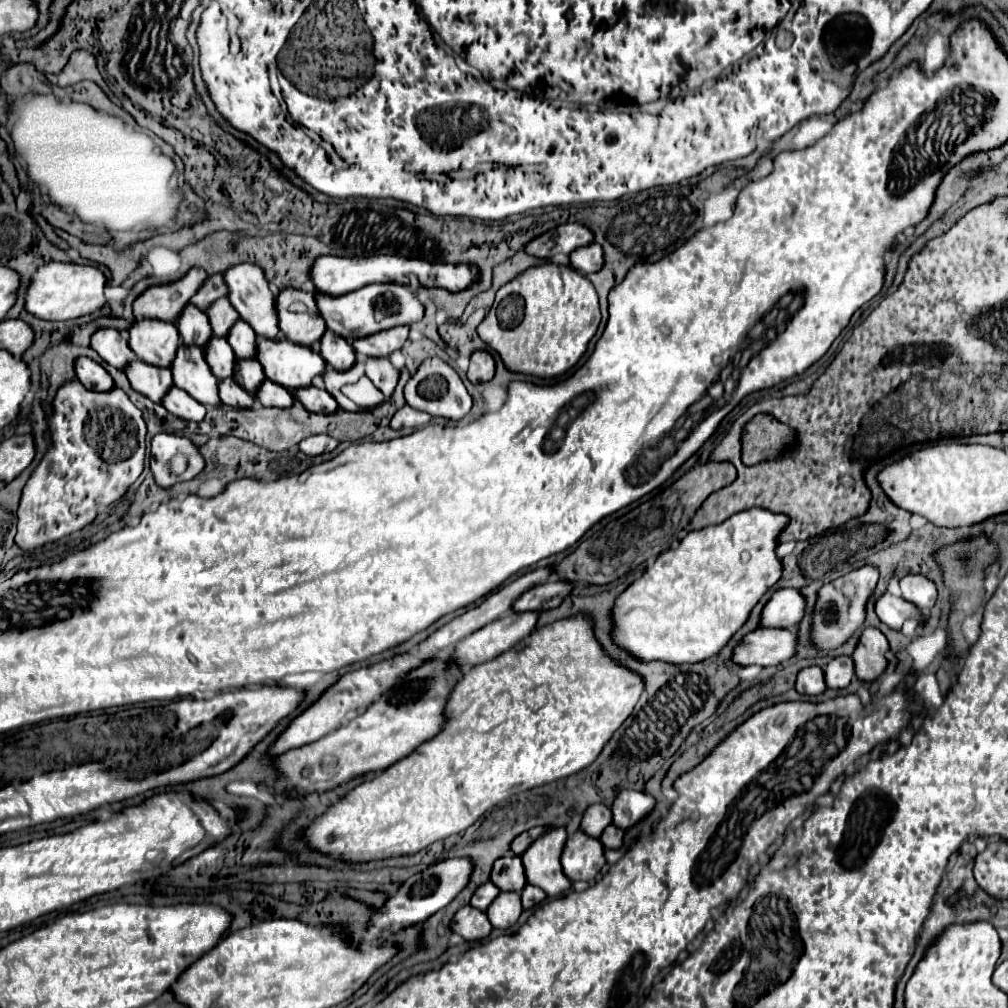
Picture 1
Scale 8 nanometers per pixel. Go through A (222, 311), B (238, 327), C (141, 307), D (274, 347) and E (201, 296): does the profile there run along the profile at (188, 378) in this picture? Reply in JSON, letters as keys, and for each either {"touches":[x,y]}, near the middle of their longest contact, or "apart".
{"A":"apart","B":"apart","C":"apart","D":"apart","E":"apart"}

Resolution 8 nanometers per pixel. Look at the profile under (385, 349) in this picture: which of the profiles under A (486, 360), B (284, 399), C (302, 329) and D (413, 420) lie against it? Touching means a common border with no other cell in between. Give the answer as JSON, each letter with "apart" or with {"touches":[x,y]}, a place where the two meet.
{"A":"apart","B":"apart","C":"apart","D":"apart"}

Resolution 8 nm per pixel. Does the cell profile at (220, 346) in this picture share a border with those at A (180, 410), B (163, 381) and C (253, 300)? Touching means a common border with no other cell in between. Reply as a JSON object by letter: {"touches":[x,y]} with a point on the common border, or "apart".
{"A":"apart","B":"apart","C":"apart"}

